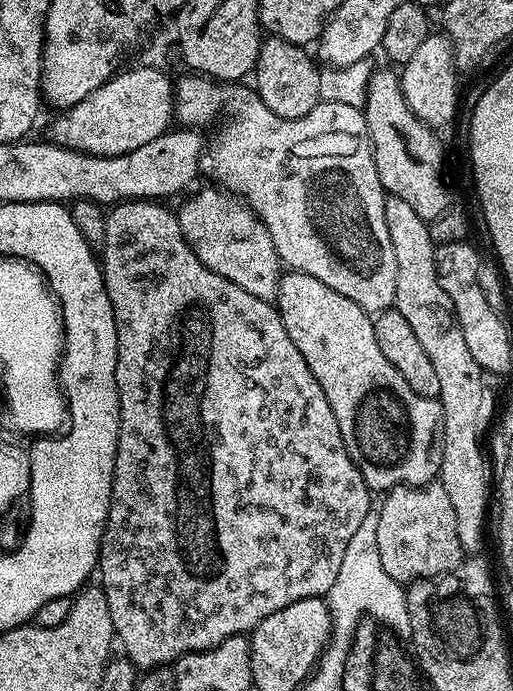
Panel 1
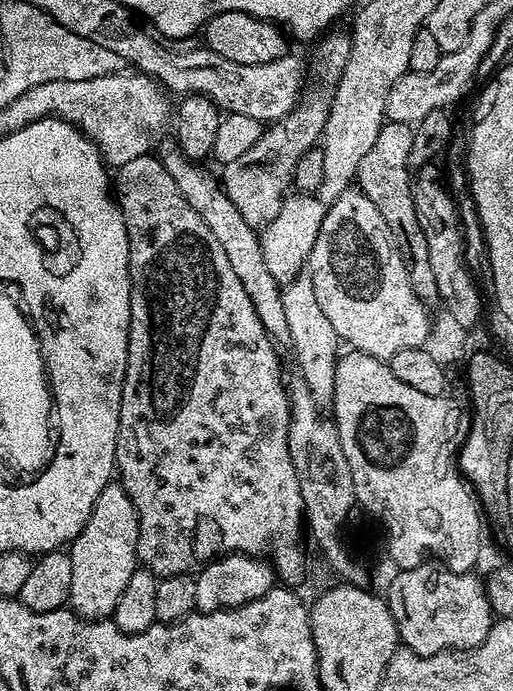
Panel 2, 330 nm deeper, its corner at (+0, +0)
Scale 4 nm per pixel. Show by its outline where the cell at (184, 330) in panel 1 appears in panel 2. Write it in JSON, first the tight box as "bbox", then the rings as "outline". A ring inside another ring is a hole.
{"bbox":[114,154,306,586],"outline":[[[149,154],[126,162],[126,166],[115,169],[114,195],[126,222],[126,238],[130,242],[130,270],[132,271],[132,293],[130,294],[130,326],[128,327],[128,365],[122,386],[120,403],[120,425],[116,439],[116,472],[118,483],[134,502],[134,510],[140,516],[140,533],[136,543],[136,559],[157,578],[182,576],[197,567],[196,552],[208,554],[231,554],[242,552],[259,557],[267,554],[270,563],[284,586],[296,586],[304,576],[304,548],[300,545],[300,531],[306,528],[302,490],[298,484],[298,474],[290,456],[288,427],[290,426],[290,402],[284,372],[280,369],[280,356],[277,345],[268,336],[258,318],[258,310],[250,302],[250,296],[238,282],[238,274],[230,267],[226,250],[218,243],[218,238],[210,234],[210,226],[190,210],[190,202],[182,198],[170,170],[166,170],[159,155]]]}

